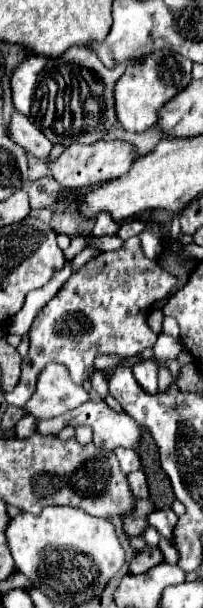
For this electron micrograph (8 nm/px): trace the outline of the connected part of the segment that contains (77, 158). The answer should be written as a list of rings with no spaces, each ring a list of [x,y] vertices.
[[[100,140],[96,144],[84,146],[84,144],[72,144],[64,148],[64,152],[56,158],[50,172],[64,188],[88,188],[94,184],[100,184],[104,180],[110,180],[112,176],[126,174],[132,168],[132,162],[138,158],[134,144],[124,140]]]

